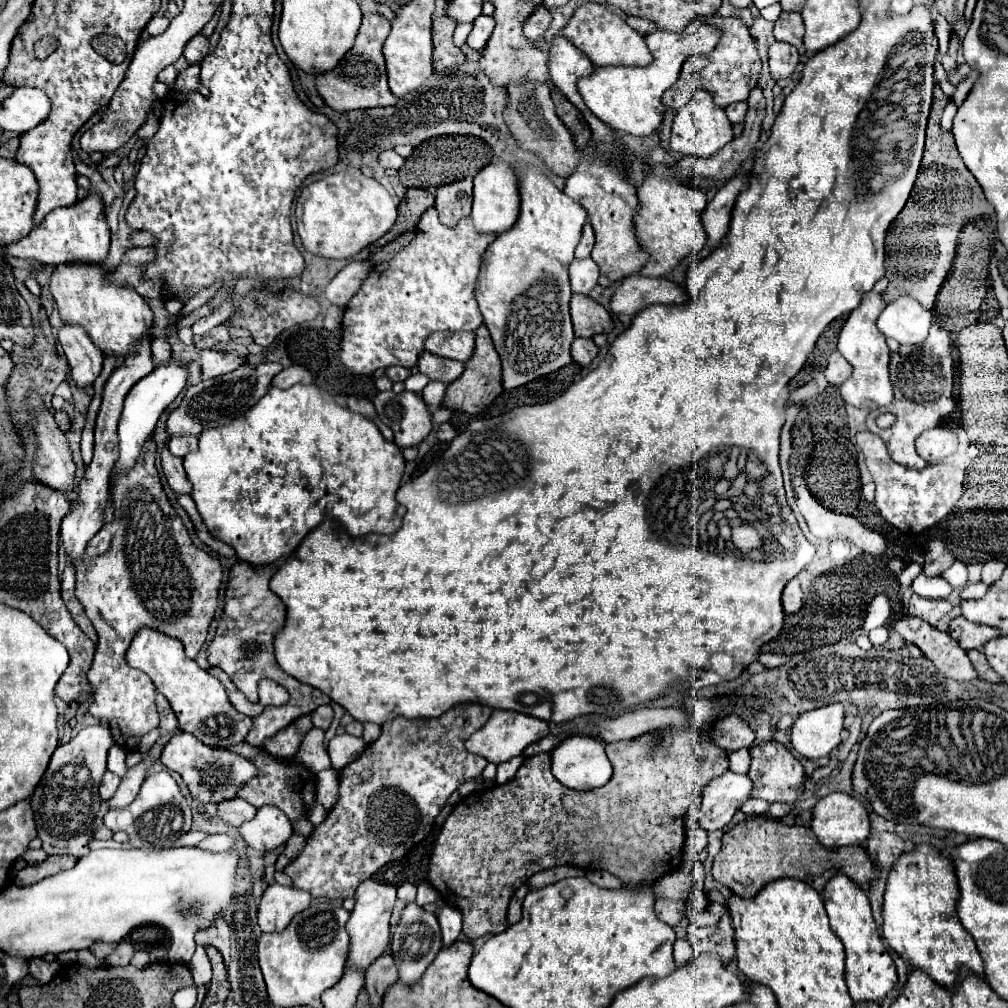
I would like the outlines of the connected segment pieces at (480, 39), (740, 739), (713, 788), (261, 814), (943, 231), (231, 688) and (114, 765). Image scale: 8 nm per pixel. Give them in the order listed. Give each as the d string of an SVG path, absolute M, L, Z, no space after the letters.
M480 14L480 16L474 20L474 28L472 28L466 44L468 44L472 50L482 50L484 40L488 40L488 36L492 34L492 24L494 24L494 20L492 20L490 16Z
M728 716L728 718L724 718L716 724L716 730L712 732L712 738L714 738L714 744L724 748L726 752L734 752L734 750L740 750L744 746L750 748L756 734L750 728L750 724L744 722L742 718Z
M726 772L722 778L708 784L704 800L698 808L698 820L704 830L716 830L730 824L738 808L750 798L750 778L734 772Z
M262 806L250 822L238 828L238 832L250 848L260 852L272 852L282 846L294 830L284 812L272 806Z
M936 84L934 104L926 128L926 148L924 148L920 174L916 178L908 204L894 220L896 222L894 230L898 236L886 236L886 278L888 278L888 288L884 292L886 302L892 302L896 300L896 296L906 294L918 300L926 310L932 310L936 294L950 272L956 254L958 232L972 218L994 212L994 208L984 198L980 184L962 162L952 134L940 132L940 118L948 100L950 98Z
M208 668L208 674L220 680L220 684L222 684L222 686L226 688L226 692L228 692L230 704L232 704L238 712L242 712L242 714L246 714L246 716L258 716L258 714L264 710L262 704L252 704L252 702L232 684L232 680L228 680L228 676L226 676L220 668Z
M112 746L110 748L110 752L108 752L108 770L110 772L114 772L114 774L118 774L120 778L126 774L126 750L122 750L120 746Z

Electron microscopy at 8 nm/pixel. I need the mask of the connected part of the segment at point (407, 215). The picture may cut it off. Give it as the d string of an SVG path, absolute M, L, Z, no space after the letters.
M408 188L406 196L402 198L402 202L398 206L398 218L396 218L392 230L386 232L386 236L382 236L376 244L384 246L384 244L392 242L394 238L398 238L400 234L404 234L408 230L414 230L420 216L424 214L424 210L430 208L430 206L434 206L434 196L428 190L424 190L424 188Z

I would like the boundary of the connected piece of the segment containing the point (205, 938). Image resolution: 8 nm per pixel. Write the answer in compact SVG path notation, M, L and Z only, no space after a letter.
M220 914L214 918L214 922L208 928L196 932L196 944L218 948L224 956L226 966L228 966L228 960L230 960L230 928Z

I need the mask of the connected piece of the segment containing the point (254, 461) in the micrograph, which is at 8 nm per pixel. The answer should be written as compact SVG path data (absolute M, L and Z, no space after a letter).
M296 384L296 386L288 388L288 390L280 390L280 388L272 386L266 392L266 396L262 396L254 404L254 408L250 408L244 416L236 418L232 424L226 424L226 426L220 426L220 428L212 428L208 432L202 432L200 438L198 438L198 450L196 452L190 452L188 456L184 456L184 468L188 472L188 478L190 478L192 486L194 486L192 498L194 498L196 506L198 506L200 516L204 518L208 530L218 540L224 540L228 546L232 546L236 550L236 554L238 554L240 560L250 562L250 564L256 564L256 566L272 564L274 560L292 554L298 548L300 540L312 528L316 528L316 524L322 524L326 518L336 520L350 536L364 536L364 534L370 534L370 532L376 532L376 534L394 534L400 528L398 526L398 514L396 514L398 502L396 502L394 494L396 494L396 490L400 486L400 478L404 474L402 450L394 442L388 442L380 434L380 430L376 428L376 424L372 420L364 418L362 414L352 412L350 408L338 406L330 396L326 396L314 384L310 384L310 386Z

